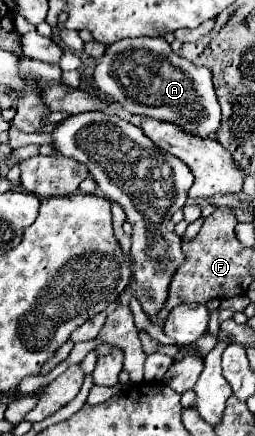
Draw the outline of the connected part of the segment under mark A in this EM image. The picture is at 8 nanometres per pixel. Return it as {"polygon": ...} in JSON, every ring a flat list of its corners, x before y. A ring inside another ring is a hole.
{"polygon":[[145,36,125,38,125,40,117,40,117,42,109,44,105,48,101,62,95,66,93,80,95,80,97,88,109,100,119,102,131,114,173,122,173,124,181,126,183,130,187,130,195,136,201,136,201,138,215,138,215,132,217,132,219,122,221,122,221,110,219,110,219,102,217,102,215,90,213,90,209,68,193,66,189,60,177,56,163,36,157,36,157,38,145,38]]}

